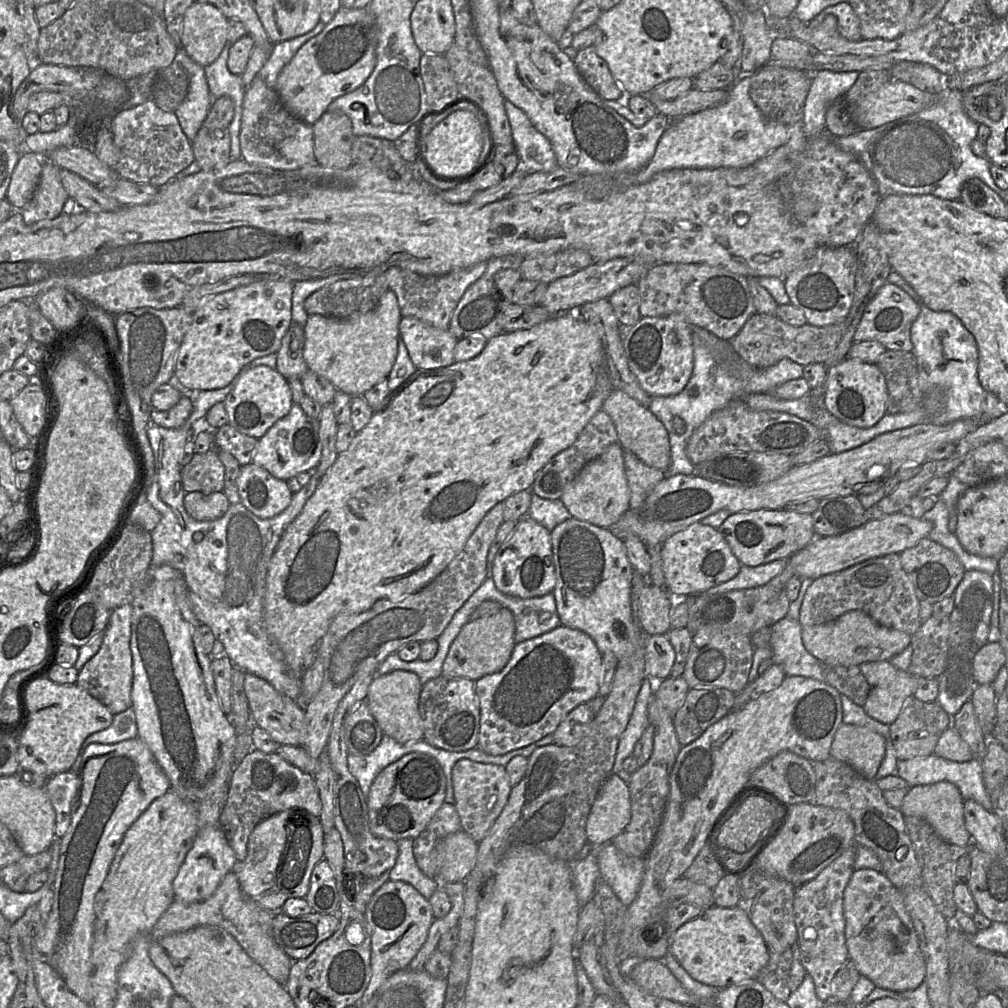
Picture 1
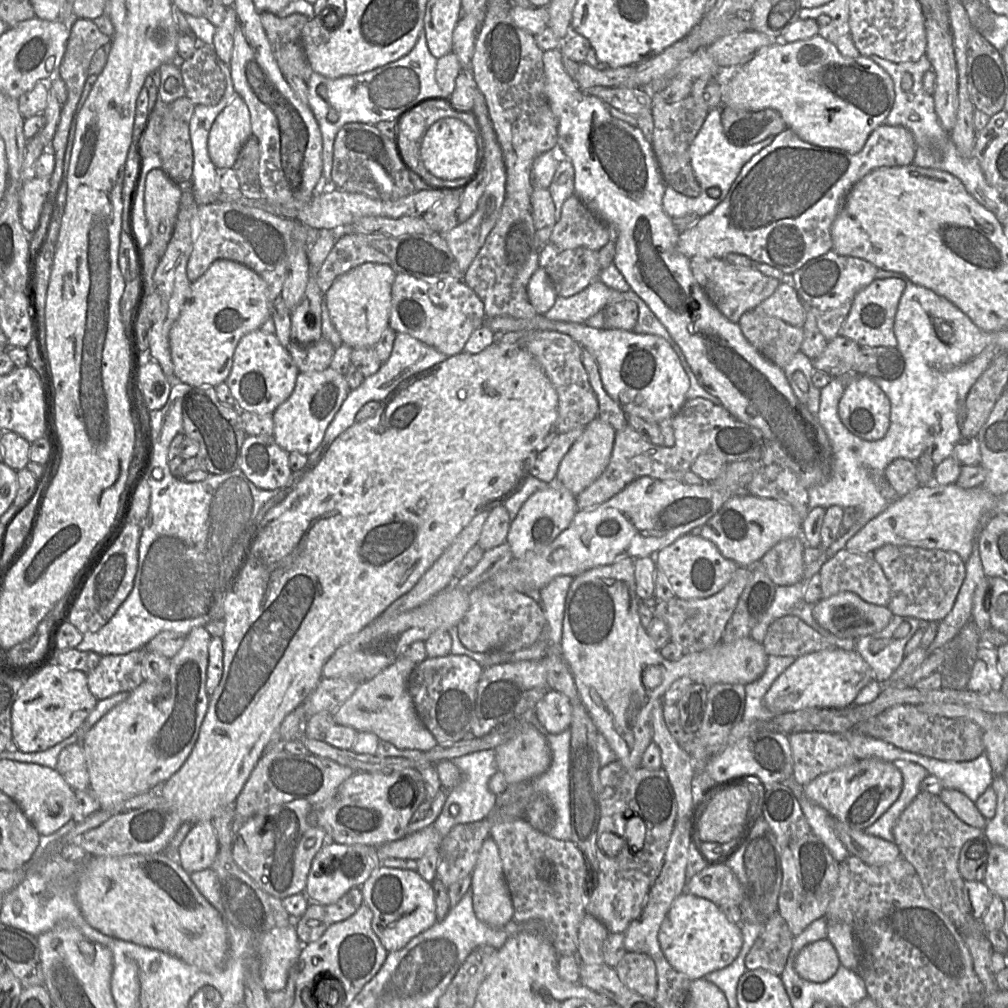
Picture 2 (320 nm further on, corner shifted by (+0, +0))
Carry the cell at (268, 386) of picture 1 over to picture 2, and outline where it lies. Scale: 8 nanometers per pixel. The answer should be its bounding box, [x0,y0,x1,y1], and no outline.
[225,329,298,415]

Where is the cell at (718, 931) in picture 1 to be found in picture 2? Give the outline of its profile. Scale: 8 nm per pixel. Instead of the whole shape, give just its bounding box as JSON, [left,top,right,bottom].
[658,892,743,981]

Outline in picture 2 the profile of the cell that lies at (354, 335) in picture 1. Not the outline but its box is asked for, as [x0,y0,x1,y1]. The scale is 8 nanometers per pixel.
[324,263,396,348]

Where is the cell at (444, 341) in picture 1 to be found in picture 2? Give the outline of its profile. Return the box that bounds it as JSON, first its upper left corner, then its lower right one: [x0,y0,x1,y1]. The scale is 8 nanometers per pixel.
[389,273,485,357]

